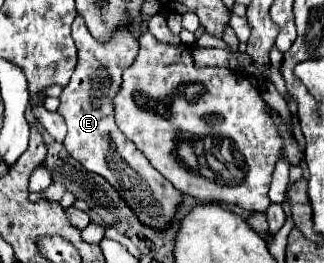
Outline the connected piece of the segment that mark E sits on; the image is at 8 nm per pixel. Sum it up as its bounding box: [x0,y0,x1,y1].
[57,16,181,230]

